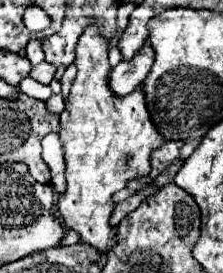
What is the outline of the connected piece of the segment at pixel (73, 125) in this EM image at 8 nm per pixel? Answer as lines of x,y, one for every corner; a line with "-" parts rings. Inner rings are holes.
89,24
75,48
77,78
65,100
65,110
59,116
59,138
65,148
65,178
67,190
59,198
59,214
67,228
79,232
81,242
107,252
115,244
115,232
109,226
113,212
111,194
125,188
125,184
137,176
149,174
149,156
163,136
155,128
147,110
143,86
135,88
127,96
115,96
109,86
111,64
107,58
109,42
99,34
95,24
-
131,156
131,160
127,160

